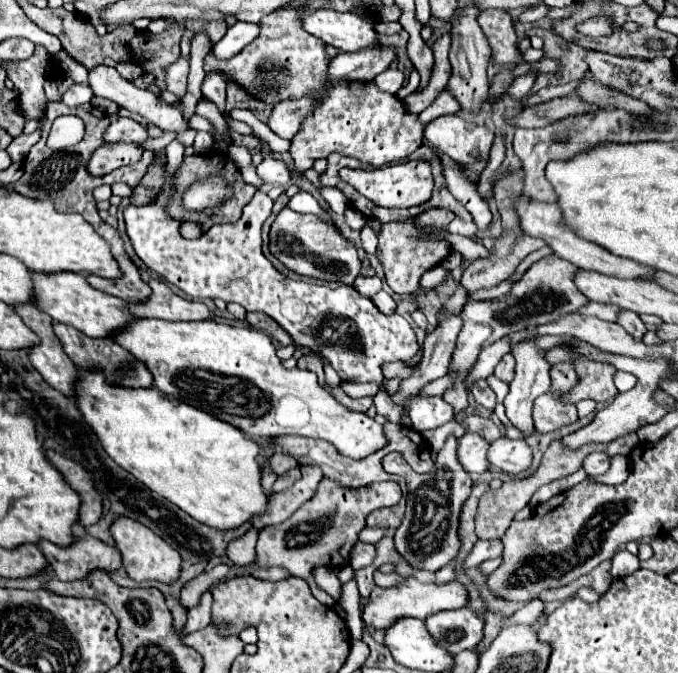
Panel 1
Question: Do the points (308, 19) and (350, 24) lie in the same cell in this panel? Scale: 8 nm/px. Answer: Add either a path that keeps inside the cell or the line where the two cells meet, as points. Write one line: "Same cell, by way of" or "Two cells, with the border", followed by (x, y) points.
Same cell, by way of (336, 28)

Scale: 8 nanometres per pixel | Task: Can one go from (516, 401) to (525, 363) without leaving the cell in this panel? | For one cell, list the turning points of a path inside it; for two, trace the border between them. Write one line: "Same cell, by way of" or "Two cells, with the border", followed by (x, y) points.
Same cell, by way of (521, 395), (527, 383)

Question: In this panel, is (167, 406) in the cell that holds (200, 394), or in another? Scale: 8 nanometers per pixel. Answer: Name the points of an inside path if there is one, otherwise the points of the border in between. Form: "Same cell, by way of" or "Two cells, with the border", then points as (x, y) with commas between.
Two cells, with the border (153, 386), (162, 393), (174, 396), (181, 402), (188, 403), (188, 405), (200, 409), (200, 411), (205, 411), (221, 422), (229, 423), (241, 431)

